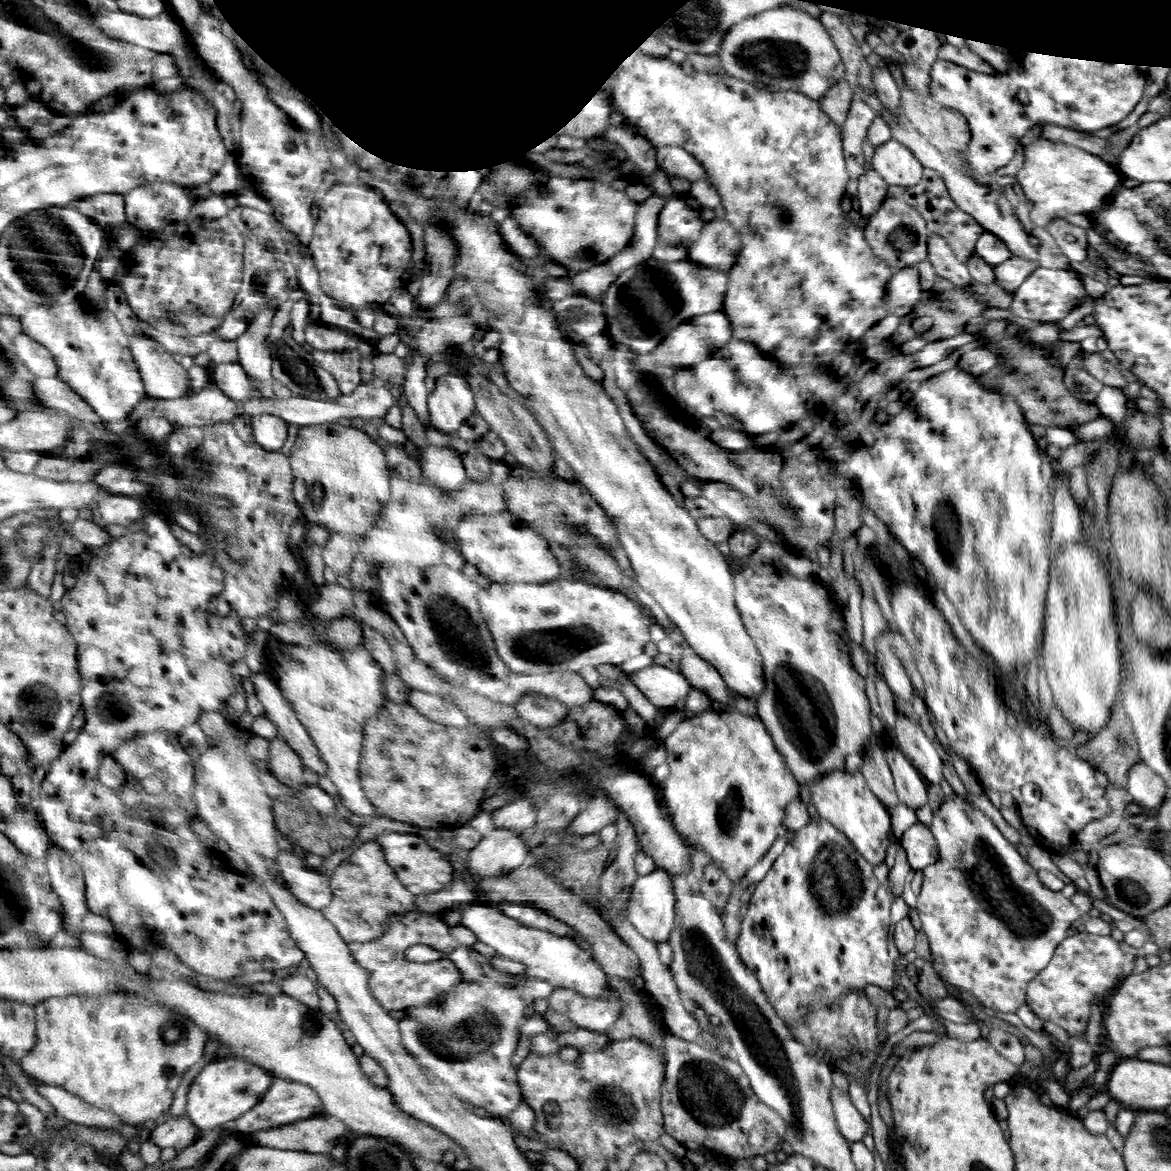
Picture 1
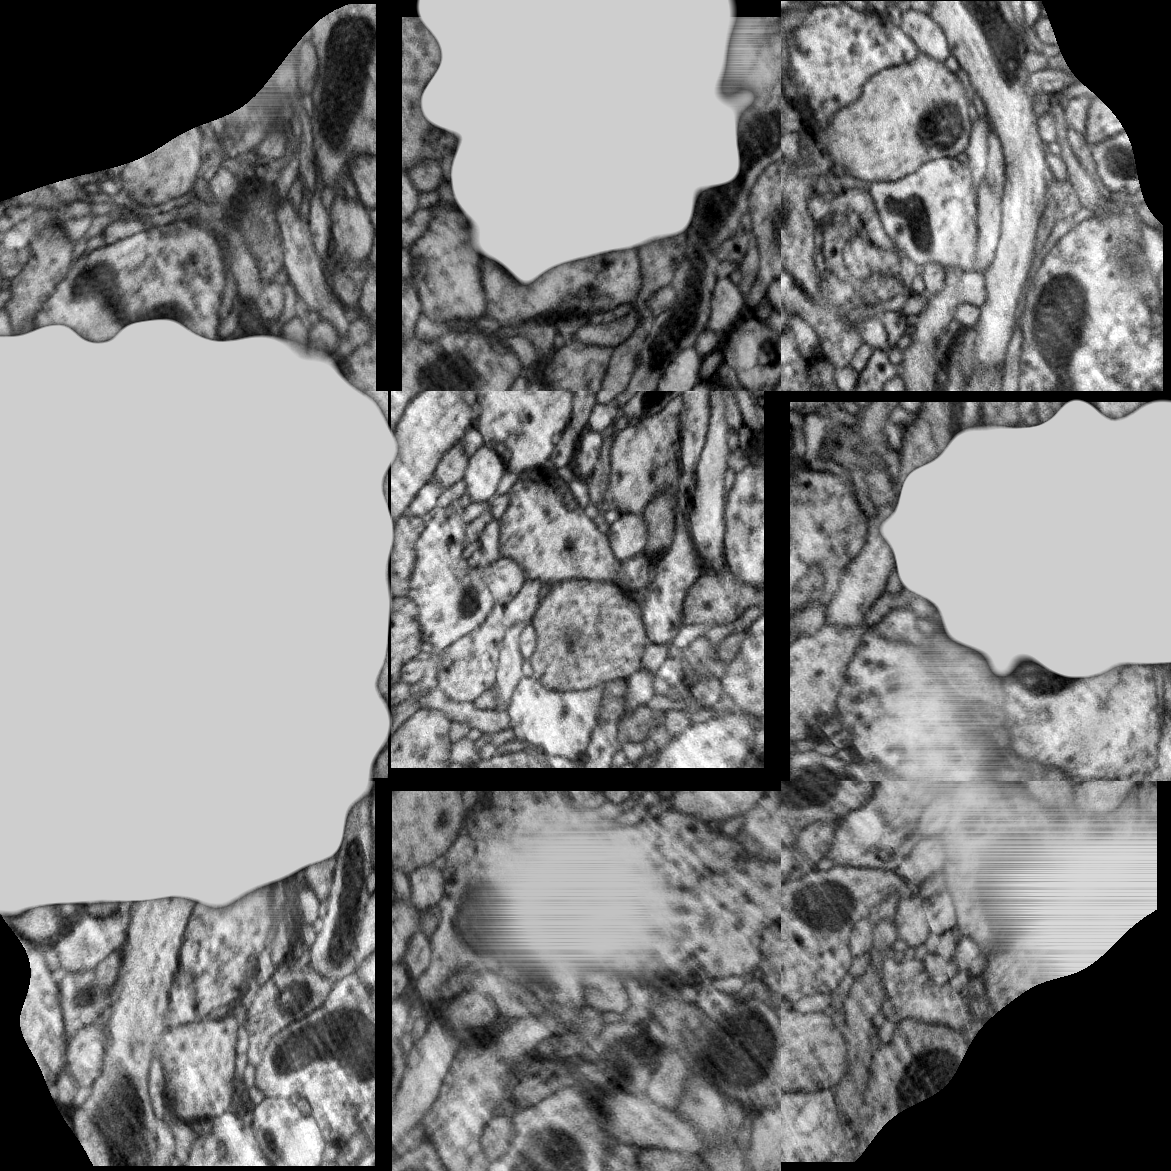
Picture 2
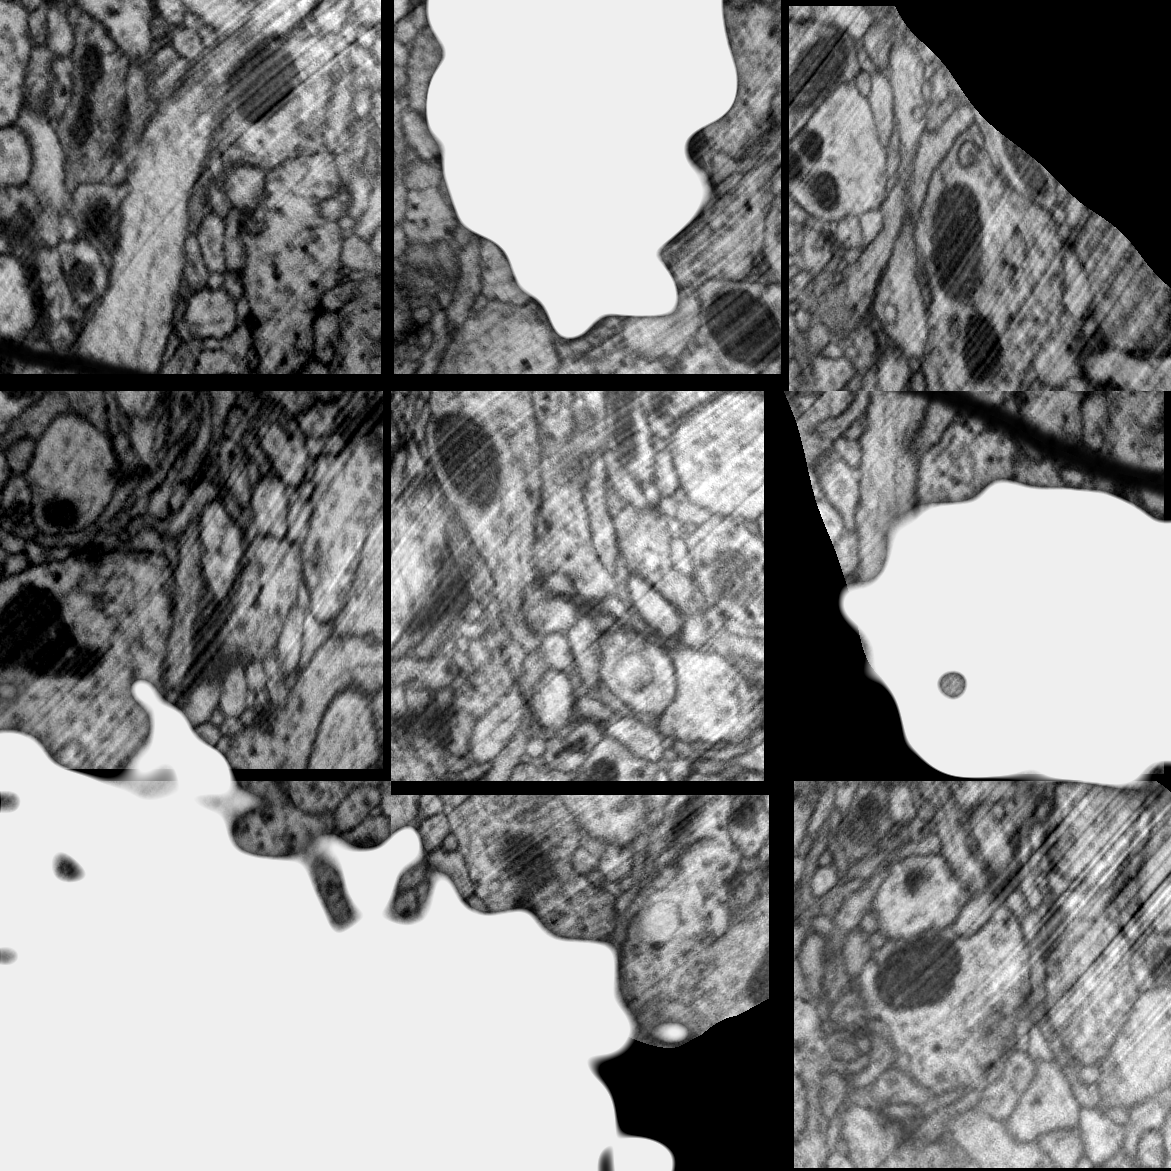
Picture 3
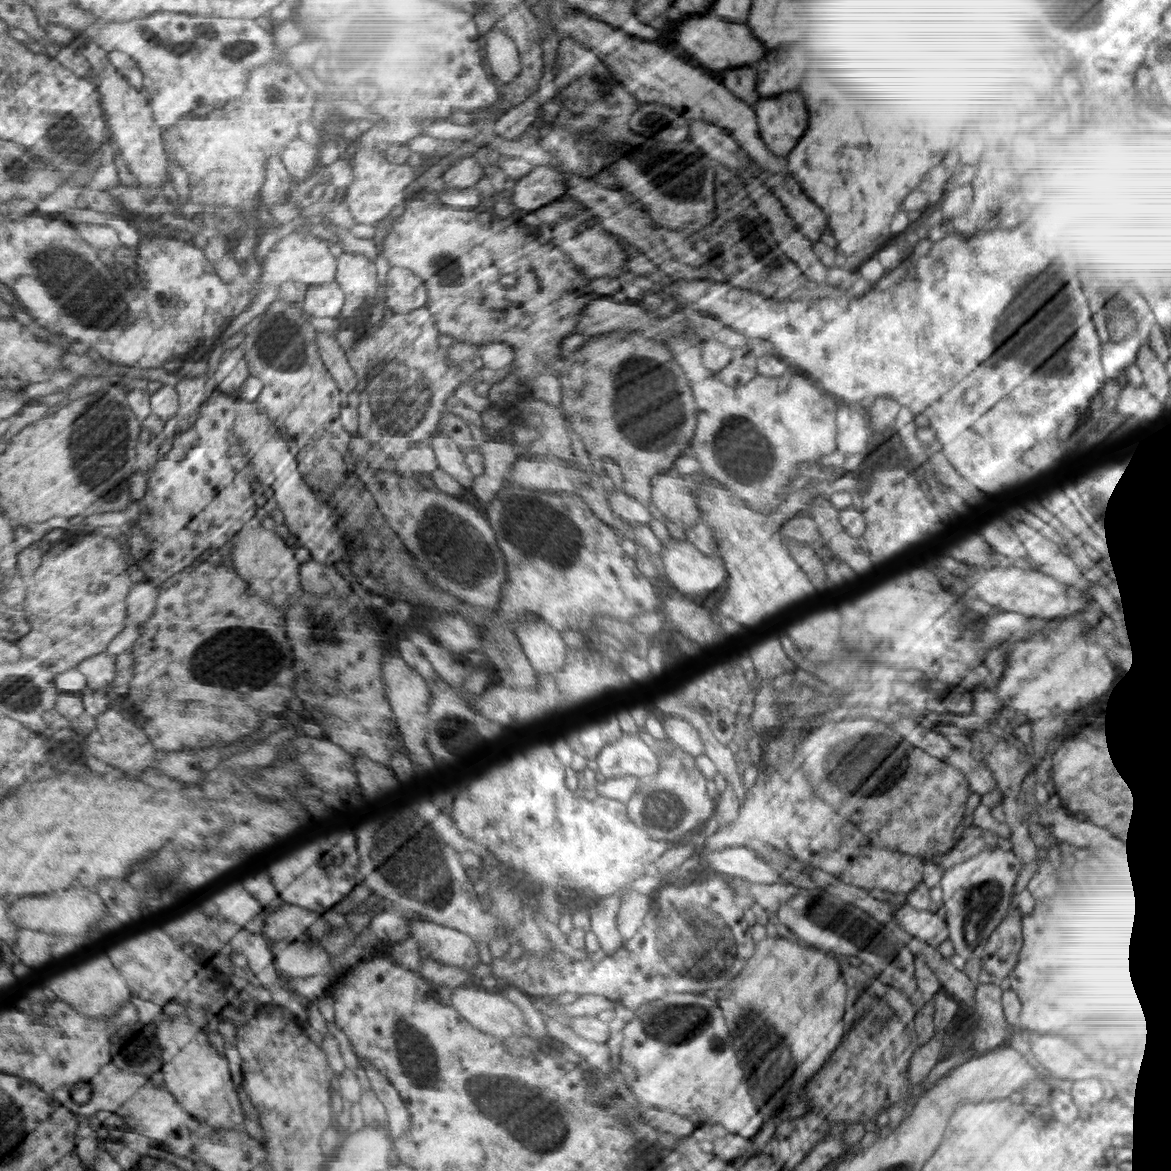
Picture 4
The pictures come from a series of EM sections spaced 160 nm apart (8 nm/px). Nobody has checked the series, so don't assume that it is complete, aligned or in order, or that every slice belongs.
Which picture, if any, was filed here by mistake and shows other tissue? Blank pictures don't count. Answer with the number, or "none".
none

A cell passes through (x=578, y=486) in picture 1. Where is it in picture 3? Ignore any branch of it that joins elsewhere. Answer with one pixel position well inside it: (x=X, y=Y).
(x=291, y=244)

